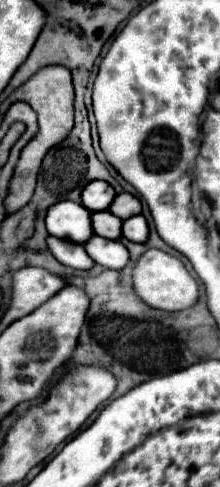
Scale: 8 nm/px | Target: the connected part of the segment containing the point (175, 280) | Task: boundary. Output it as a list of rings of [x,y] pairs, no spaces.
[[[158,248],[146,250],[140,256],[140,260],[136,262],[136,268],[134,268],[134,290],[152,308],[160,308],[160,310],[168,310],[168,312],[192,308],[198,302],[198,296],[200,296],[198,282],[186,270],[182,260],[172,256],[172,254],[162,252]]]

